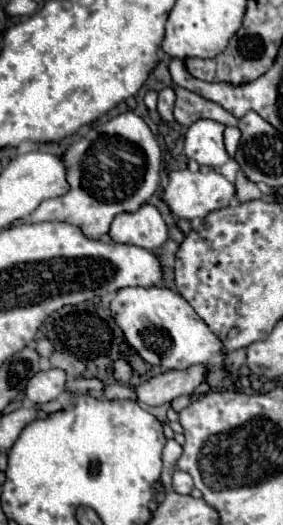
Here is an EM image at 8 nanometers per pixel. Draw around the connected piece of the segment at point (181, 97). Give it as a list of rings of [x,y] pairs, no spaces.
[[[180,87],[176,91],[176,101],[174,101],[174,119],[186,127],[190,127],[198,119],[214,119],[222,125],[238,125],[238,119],[232,113],[228,113],[222,105],[216,105],[214,101],[208,101]]]

